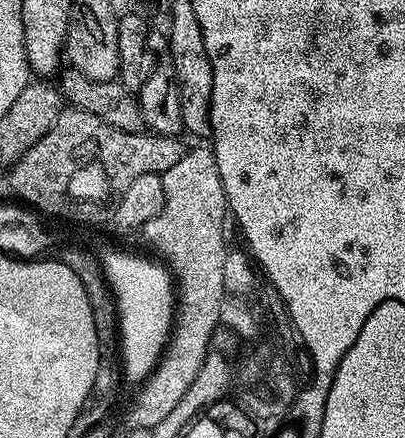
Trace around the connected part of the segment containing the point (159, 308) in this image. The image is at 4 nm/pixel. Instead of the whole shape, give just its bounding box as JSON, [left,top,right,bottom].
[98,247,174,386]

